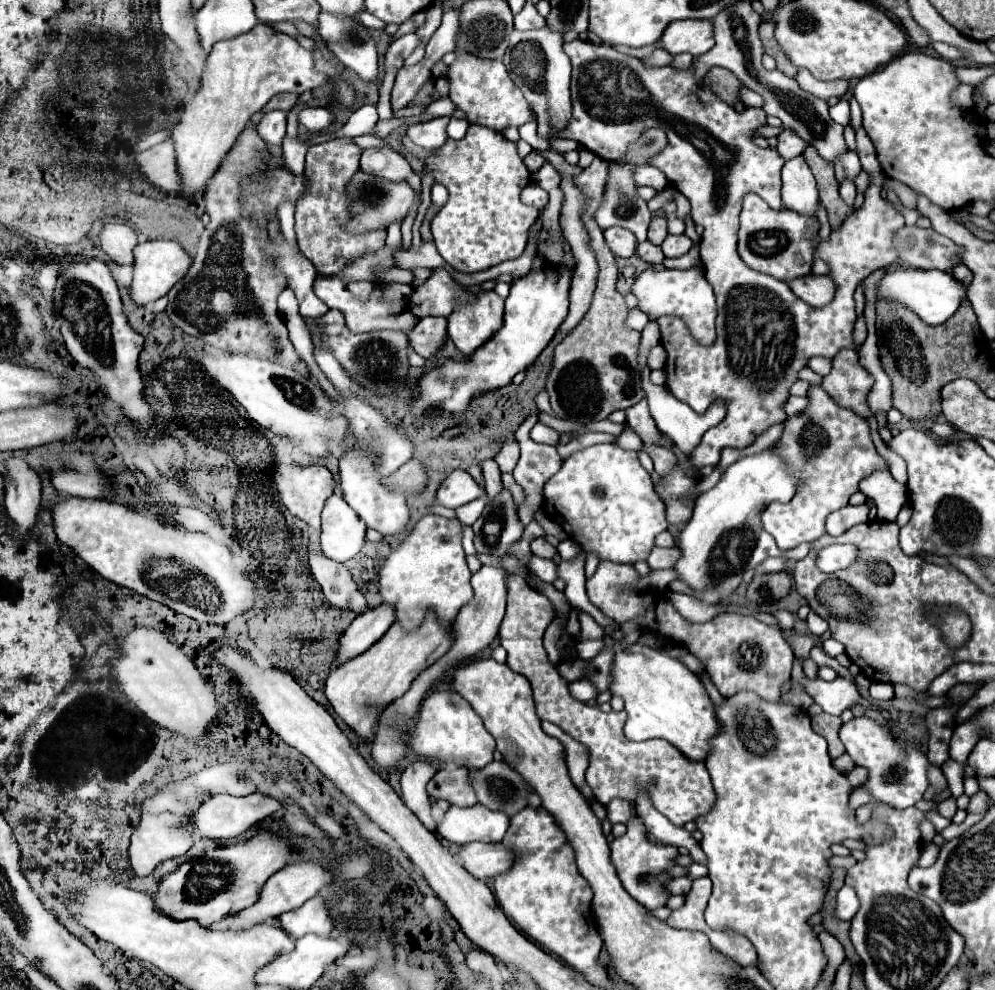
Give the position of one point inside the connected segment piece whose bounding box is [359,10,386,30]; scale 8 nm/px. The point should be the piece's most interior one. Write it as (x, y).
(368, 20)

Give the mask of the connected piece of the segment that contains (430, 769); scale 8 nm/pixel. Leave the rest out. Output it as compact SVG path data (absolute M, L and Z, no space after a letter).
M417 758L401 774L401 792L403 792L405 806L431 832L435 832L437 824L435 824L433 816L431 816L431 802L429 802L429 794L427 794L427 782L433 778L435 772L437 772L437 768L431 762Z

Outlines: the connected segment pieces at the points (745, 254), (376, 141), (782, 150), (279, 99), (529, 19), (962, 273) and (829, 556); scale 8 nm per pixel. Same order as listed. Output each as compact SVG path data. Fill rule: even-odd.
M747 194L743 200L743 210L741 210L737 250L741 260L749 268L769 274L777 280L791 280L797 276L811 274L811 262L813 262L815 246L817 246L817 240L815 240L817 230L819 230L817 220L809 220L787 208L775 212L757 194Z
M359 136L354 137L353 141L361 148L372 148L372 147L390 147L382 138L377 138L375 136Z
M785 130L785 132L779 134L777 150L779 150L779 154L781 154L785 160L799 156L799 154L805 150L805 146L807 146L807 142L801 140L793 130Z
M279 94L273 100L269 100L269 104L265 104L265 108L261 112L269 112L269 110L283 110L289 112L297 102L295 94Z
M531 2L525 4L525 8L515 16L515 28L517 30L529 30L529 28L543 28L545 18L539 16L535 6Z
M959 264L957 268L953 268L953 278L957 278L957 282L961 282L961 284L971 284L971 280L973 280L973 274L971 274L971 270L965 266L965 264Z
M835 544L835 546L827 546L819 552L817 556L817 566L823 572L837 572L843 568L849 568L849 564L853 564L853 560L859 556L859 550L853 544Z

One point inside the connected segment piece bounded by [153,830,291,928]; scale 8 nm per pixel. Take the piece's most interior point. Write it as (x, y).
(208, 889)

